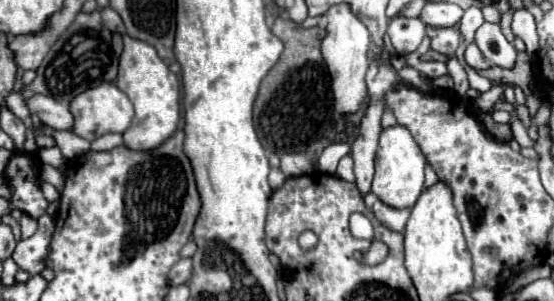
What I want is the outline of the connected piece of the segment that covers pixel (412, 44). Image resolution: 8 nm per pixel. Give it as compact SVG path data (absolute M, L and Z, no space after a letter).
M395 17L395 19L389 23L387 33L389 33L389 37L391 37L393 47L395 47L401 55L407 55L407 53L413 53L413 51L419 47L419 43L423 41L423 37L425 37L425 25L423 25L419 19Z

